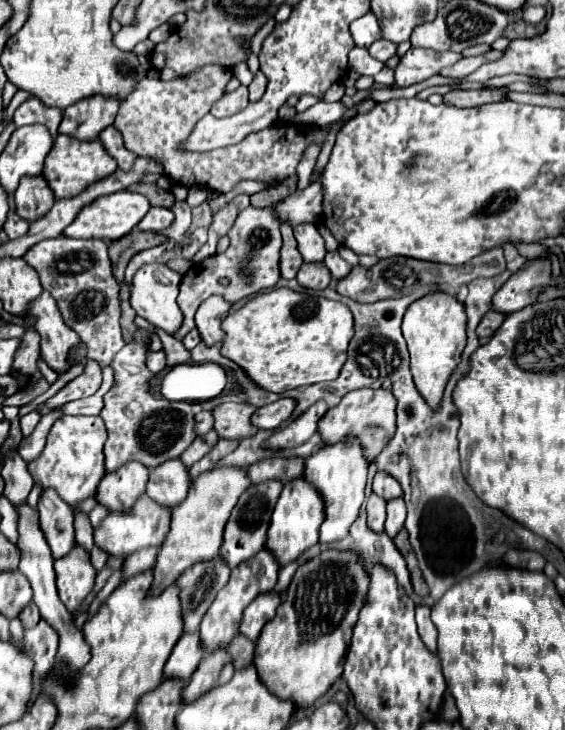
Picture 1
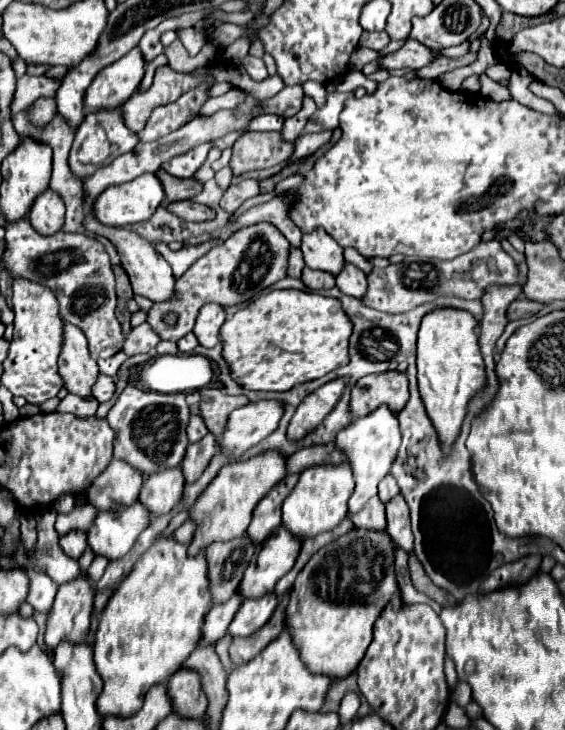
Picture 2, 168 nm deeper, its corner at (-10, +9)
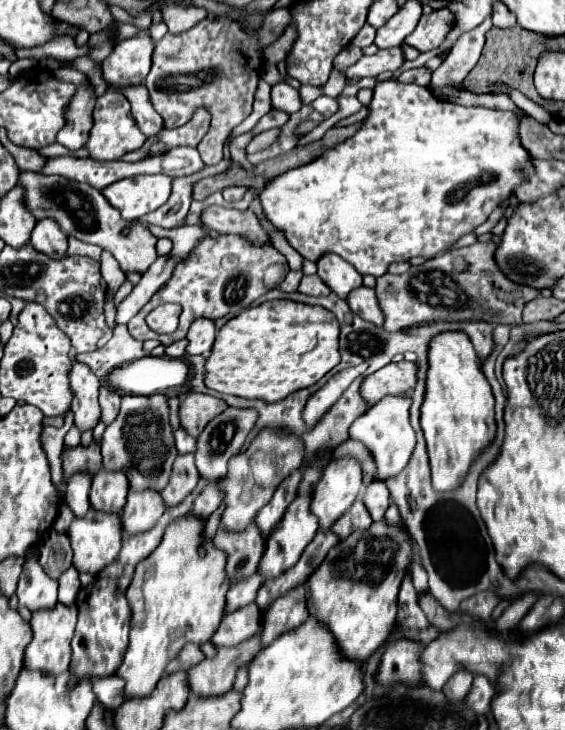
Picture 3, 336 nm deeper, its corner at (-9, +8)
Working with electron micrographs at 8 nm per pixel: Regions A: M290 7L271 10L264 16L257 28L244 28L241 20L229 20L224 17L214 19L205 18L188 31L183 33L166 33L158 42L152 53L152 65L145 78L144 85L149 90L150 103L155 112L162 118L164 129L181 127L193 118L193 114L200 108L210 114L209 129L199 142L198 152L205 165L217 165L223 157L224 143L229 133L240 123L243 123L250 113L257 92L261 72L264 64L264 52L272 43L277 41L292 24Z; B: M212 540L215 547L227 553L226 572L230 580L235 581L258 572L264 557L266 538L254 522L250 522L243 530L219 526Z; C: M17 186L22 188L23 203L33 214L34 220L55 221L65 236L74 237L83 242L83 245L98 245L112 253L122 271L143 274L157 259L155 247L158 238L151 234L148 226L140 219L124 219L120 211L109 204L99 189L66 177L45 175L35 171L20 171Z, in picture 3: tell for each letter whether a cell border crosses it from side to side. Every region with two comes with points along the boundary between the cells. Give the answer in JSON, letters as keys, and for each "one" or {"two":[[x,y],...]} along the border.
{"A":"one","B":"one","C":"one"}

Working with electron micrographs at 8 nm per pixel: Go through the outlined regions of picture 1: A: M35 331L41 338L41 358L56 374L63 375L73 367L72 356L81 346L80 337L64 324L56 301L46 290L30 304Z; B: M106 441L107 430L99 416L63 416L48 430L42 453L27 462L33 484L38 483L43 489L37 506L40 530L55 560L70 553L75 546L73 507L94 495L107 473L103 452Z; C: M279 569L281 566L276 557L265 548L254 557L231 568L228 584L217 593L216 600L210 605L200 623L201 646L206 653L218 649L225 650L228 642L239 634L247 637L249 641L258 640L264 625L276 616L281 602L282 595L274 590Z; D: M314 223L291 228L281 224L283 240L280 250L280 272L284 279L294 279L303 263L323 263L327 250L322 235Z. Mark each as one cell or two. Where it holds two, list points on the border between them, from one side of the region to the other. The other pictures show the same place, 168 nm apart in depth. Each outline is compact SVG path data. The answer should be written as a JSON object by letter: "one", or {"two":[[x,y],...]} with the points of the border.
{"A":"one","B":{"two":[[43,490],[48,487],[52,488],[72,508]]},"C":{"two":[[273,590],[262,591],[242,611],[241,620],[238,625],[239,633]]},"D":{"two":[[293,228],[292,233],[297,251],[303,262]]}}

